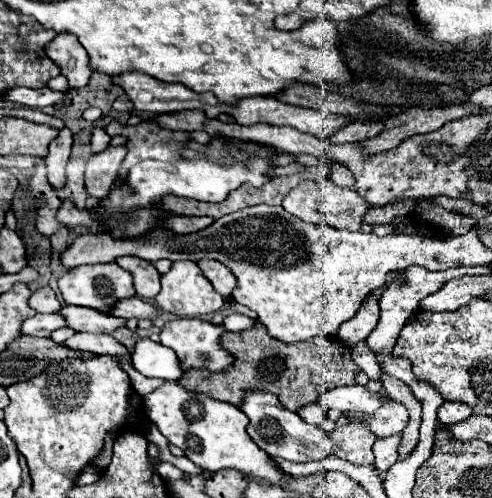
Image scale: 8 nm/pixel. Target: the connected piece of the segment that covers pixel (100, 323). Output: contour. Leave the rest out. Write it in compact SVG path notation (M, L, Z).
M62 306L60 314L66 318L66 326L76 332L112 334L126 326L124 318L116 318L114 314L104 314L100 310L88 310L84 306Z

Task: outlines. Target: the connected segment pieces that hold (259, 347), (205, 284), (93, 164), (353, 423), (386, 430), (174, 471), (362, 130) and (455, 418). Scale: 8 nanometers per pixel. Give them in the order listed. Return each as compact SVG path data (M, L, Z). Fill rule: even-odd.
M258 324L252 330L244 332L226 332L222 336L222 344L234 354L236 362L232 368L210 374L206 370L190 370L182 374L180 384L188 392L206 394L214 400L228 402L234 406L242 406L244 394L248 390L264 390L276 394L284 408L298 412L302 406L318 402L318 396L328 390L330 384L354 384L354 374L358 372L356 364L350 358L350 348L346 348L338 338L316 336L304 342L278 342L266 330L266 326Z
M178 260L172 264L172 268L162 276L162 290L156 294L156 306L160 306L166 312L172 312L182 318L192 318L192 316L202 316L210 314L222 308L224 298L214 292L214 286L200 274L200 268L192 260Z
M108 146L104 152L100 154L92 154L86 166L86 192L98 200L102 200L104 196L108 196L120 164L126 156L126 146Z
M350 414L350 422L330 434L336 444L336 456L356 466L370 466L374 462L372 444L378 440L364 430L364 418L364 414Z
M386 396L386 400L388 400L388 404L384 404L378 412L370 414L368 422L366 422L368 428L378 438L384 438L384 436L390 436L390 434L398 434L408 424L408 412L406 412L406 408L402 404L396 404L388 396Z
M160 460L160 462L156 464L156 470L158 470L158 474L160 474L166 482L176 482L176 480L184 478L184 472L182 472L182 470L178 470L176 466L172 466L172 464L164 462L164 460Z
M352 122L352 124L340 128L336 134L332 134L328 140L334 144L362 142L362 140L368 140L368 138L374 138L376 134L380 134L380 130L384 128L382 124L384 122Z
M444 402L438 410L438 420L440 424L454 424L460 422L464 418L468 418L472 414L470 406L464 406L464 402Z

